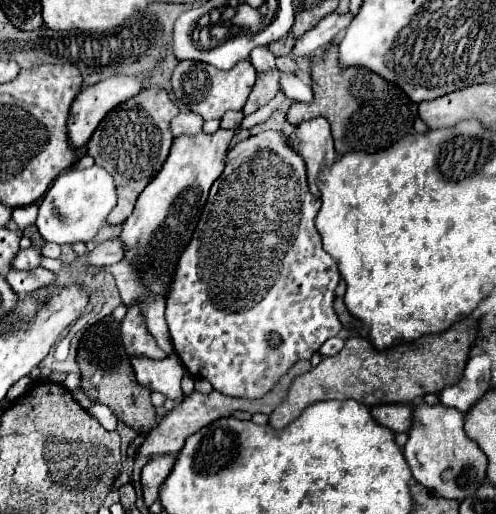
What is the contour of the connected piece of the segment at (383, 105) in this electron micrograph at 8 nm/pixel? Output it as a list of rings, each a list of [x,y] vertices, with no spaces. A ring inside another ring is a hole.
[[[331,43],[329,49],[321,55],[311,59],[311,89],[313,89],[313,101],[311,103],[293,103],[287,111],[289,123],[301,123],[315,117],[325,117],[331,123],[333,139],[335,139],[335,151],[339,155],[349,151],[381,151],[399,141],[403,135],[407,135],[413,129],[413,121],[417,117],[417,105],[403,93],[403,89],[395,83],[385,81],[381,75],[375,75],[373,71],[367,71],[365,67],[339,67],[337,59],[337,45]]]

